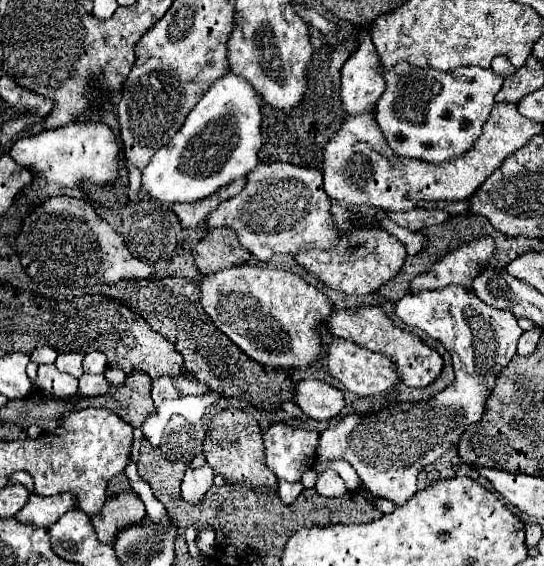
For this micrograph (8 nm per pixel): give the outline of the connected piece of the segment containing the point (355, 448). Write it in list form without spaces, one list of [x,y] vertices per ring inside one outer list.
[[[461,286],[405,294],[395,302],[393,314],[409,328],[421,328],[449,350],[455,382],[427,402],[401,402],[375,414],[351,414],[341,418],[335,426],[321,432],[317,460],[347,460],[371,492],[403,506],[405,500],[417,492],[419,470],[433,464],[451,446],[455,446],[463,430],[481,418],[483,400],[493,388],[497,374],[515,356],[515,344],[523,330],[511,312],[487,306],[473,292]]]

